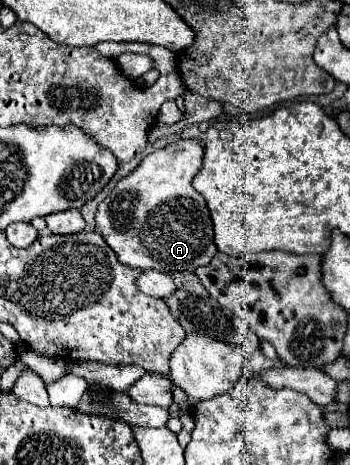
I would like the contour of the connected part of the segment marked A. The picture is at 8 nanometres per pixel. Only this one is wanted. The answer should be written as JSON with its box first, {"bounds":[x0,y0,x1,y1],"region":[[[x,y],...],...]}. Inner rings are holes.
{"bounds":[95,140,217,274],"region":[[[199,140],[167,144],[147,154],[99,204],[95,214],[97,230],[123,264],[167,274],[193,272],[197,266],[207,266],[217,254],[207,204],[191,184],[201,170],[203,152]]]}

